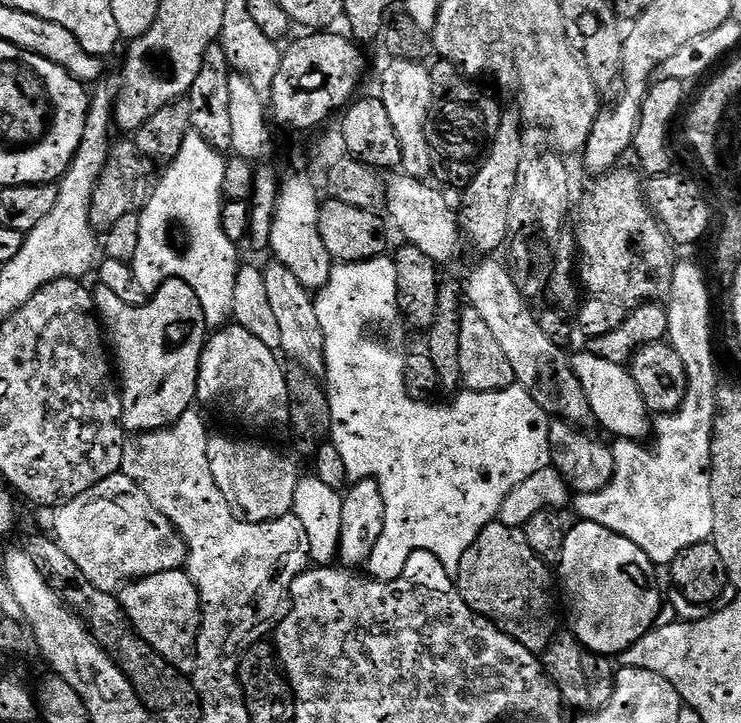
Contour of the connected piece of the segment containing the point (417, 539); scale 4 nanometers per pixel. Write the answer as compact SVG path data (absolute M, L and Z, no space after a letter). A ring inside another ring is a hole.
M391 255L376 256L357 264L337 263L324 288L314 296L318 310L318 326L322 326L324 339L324 370L332 434L330 443L342 454L349 481L374 480L384 503L384 529L374 554L370 554L366 572L374 580L396 580L405 575L408 559L415 552L424 552L438 558L449 574L460 570L460 563L471 553L472 543L488 524L499 517L502 502L530 474L549 467L551 419L527 390L512 385L502 391L459 391L450 404L464 404L468 424L476 424L476 462L468 462L464 446L454 438L454 420L458 414L450 407L431 408L431 403L412 400L406 394L404 360L392 348L368 340L371 324L388 324L398 316L398 270Z

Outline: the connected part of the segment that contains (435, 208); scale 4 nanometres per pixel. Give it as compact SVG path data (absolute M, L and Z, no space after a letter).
M392 172L385 177L385 209L393 227L398 228L404 236L404 240L412 244L416 249L422 250L427 257L437 264L443 264L455 258L462 245L462 233L460 231L459 215L455 207L450 206L447 198L438 190L432 188L431 183L406 176L402 172Z

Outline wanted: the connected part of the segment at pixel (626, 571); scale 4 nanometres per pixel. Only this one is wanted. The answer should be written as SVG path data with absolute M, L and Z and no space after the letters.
M580 520L564 533L558 580L564 583L572 607L570 631L597 656L619 657L657 623L662 592L656 589L657 565L630 538L622 538L606 526Z

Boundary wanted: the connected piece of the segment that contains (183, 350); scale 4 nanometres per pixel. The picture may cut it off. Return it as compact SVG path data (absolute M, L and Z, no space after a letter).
M171 278L159 290L151 293L144 303L130 306L119 300L108 287L97 283L92 292L92 301L96 304L96 314L100 317L107 339L114 349L125 433L159 432L161 428L169 428L197 403L196 383L200 373L200 359L210 335L208 323L202 314L202 306L194 302L191 286Z

